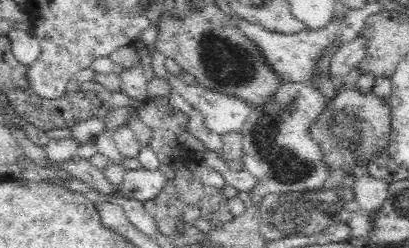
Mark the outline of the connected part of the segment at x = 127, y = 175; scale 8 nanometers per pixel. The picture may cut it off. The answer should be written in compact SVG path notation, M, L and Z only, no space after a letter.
M144 168L124 171L123 182L118 185L119 195L145 202L163 192L168 179L159 169Z

